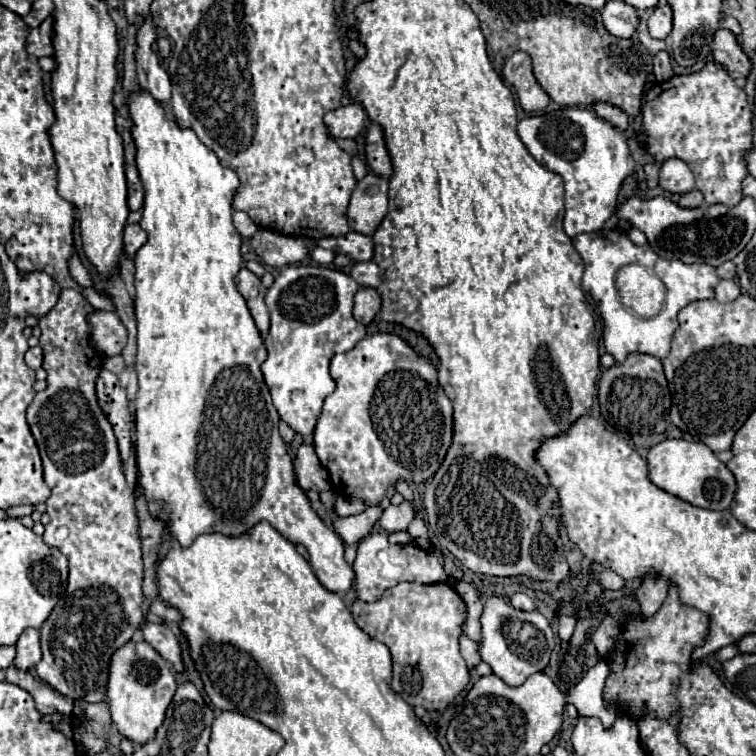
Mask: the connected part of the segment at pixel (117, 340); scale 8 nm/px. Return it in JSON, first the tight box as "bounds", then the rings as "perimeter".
{"bounds":[89,312,127,356],"perimeter":[[[93,312],[89,316],[93,326],[93,346],[101,356],[117,356],[127,344],[127,328],[115,312]]]}

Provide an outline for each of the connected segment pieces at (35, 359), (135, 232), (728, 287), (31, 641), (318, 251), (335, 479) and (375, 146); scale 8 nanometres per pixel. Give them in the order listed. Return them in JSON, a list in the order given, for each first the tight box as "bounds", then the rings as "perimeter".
[{"bounds":[25,346,43,370],"perimeter":[[[39,346],[29,348],[27,354],[25,354],[25,364],[27,364],[29,368],[37,370],[37,368],[41,368],[41,362],[43,362],[43,350],[41,350]]]},{"bounds":[123,224,147,256],"perimeter":[[[127,224],[123,234],[125,234],[125,238],[123,238],[125,240],[125,252],[129,256],[135,256],[137,250],[147,242],[147,234],[143,232],[143,228],[139,224]]]},{"bounds":[715,280,739,302],"perimeter":[[[719,280],[715,288],[715,298],[719,302],[733,302],[735,298],[739,298],[739,286],[733,280]]]},{"bounds":[13,628,41,670],"perimeter":[[[27,628],[19,640],[17,640],[17,656],[13,660],[13,664],[19,670],[29,670],[33,666],[37,666],[37,662],[41,660],[41,648],[39,648],[39,630]]]},{"bounds":[309,246,335,264],"perimeter":[[[313,246],[313,248],[309,250],[309,258],[315,260],[315,262],[319,262],[319,264],[331,264],[333,258],[335,258],[335,254],[333,254],[331,250],[321,248],[321,246]]]},{"bounds":[313,332,453,504],"perimeter":[[[377,332],[363,338],[353,350],[333,356],[331,378],[337,382],[337,388],[323,404],[313,434],[313,446],[329,472],[333,490],[337,490],[335,494],[381,504],[387,488],[395,486],[397,480],[421,484],[435,476],[453,440],[453,404],[439,386],[437,368],[429,358],[419,356],[395,334]]]},{"bounds":[365,124,393,178],"perimeter":[[[371,124],[367,138],[365,138],[365,154],[367,154],[367,162],[371,166],[371,170],[377,176],[389,178],[393,174],[393,164],[391,164],[391,156],[389,150],[385,146],[385,138],[383,138],[383,130],[379,124]]]}]

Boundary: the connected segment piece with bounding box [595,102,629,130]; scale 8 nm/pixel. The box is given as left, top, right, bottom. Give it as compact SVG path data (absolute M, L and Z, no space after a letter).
M599 102L599 104L595 104L595 112L597 112L603 120L611 122L613 126L617 126L619 130L627 130L627 126L629 126L629 116L627 116L621 108L617 108L617 106Z

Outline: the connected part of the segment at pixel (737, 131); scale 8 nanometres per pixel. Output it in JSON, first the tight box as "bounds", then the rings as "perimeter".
{"bounds":[637,62,755,206],"perimeter":[[[707,62],[703,70],[689,76],[673,76],[667,82],[655,84],[643,104],[643,128],[637,132],[637,140],[657,162],[665,162],[671,156],[681,158],[691,166],[695,174],[697,188],[703,192],[707,204],[725,204],[737,206],[743,198],[741,182],[749,174],[745,156],[755,148],[753,146],[753,108],[747,100],[743,88],[727,74],[727,70],[717,62]]]}

